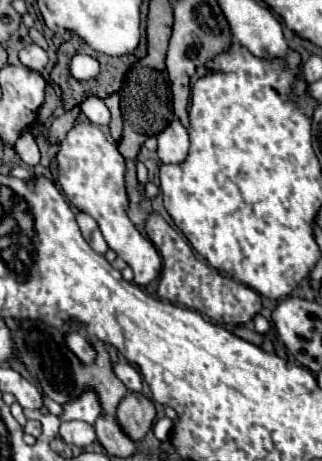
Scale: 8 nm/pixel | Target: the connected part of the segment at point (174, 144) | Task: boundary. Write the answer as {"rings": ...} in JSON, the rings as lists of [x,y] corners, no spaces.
{"rings":[[[174,119],[160,135],[158,135],[158,157],[162,163],[180,163],[188,155],[188,129]]]}

